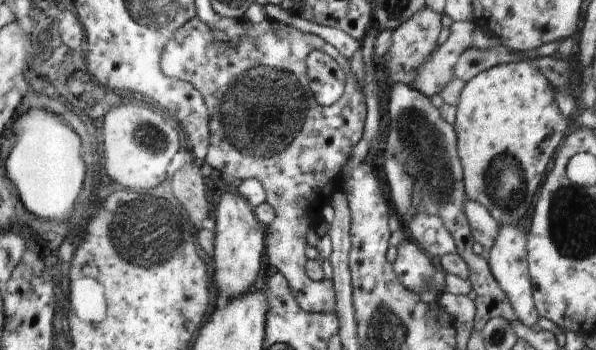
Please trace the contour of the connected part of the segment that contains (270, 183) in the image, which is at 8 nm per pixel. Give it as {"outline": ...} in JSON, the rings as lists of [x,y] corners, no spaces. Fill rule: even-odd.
{"outline":[[[194,16],[188,23],[185,23],[178,31],[176,35],[170,39],[170,42],[164,46],[163,53],[160,56],[161,70],[170,78],[176,78],[177,80],[184,80],[192,84],[204,98],[205,106],[207,107],[210,119],[209,119],[209,146],[207,149],[207,156],[205,157],[206,163],[210,167],[214,167],[226,177],[236,177],[236,179],[245,180],[246,178],[257,179],[266,192],[265,201],[268,202],[272,209],[275,211],[274,221],[271,221],[269,225],[264,229],[265,232],[265,253],[267,261],[272,267],[276,267],[276,271],[279,271],[284,279],[288,282],[292,295],[295,295],[296,303],[308,313],[335,311],[335,287],[332,280],[322,279],[320,282],[312,281],[305,272],[305,263],[308,261],[306,253],[304,253],[304,247],[306,247],[306,233],[320,222],[320,207],[324,204],[331,203],[331,197],[336,191],[339,191],[341,185],[340,173],[346,166],[346,163],[350,157],[350,153],[353,147],[362,139],[362,133],[364,133],[364,121],[366,119],[366,102],[365,96],[358,88],[355,75],[350,71],[350,59],[344,58],[338,50],[331,44],[325,42],[315,34],[303,33],[300,30],[286,25],[282,22],[273,21],[270,19],[264,19],[259,24],[252,24],[246,22],[245,34],[242,36],[241,42],[236,45],[232,50],[228,52],[222,52],[219,44],[215,42],[209,36],[211,33],[209,25],[200,21],[198,16]],[[319,49],[328,53],[328,55],[334,58],[334,61],[343,69],[346,74],[345,88],[342,95],[339,97],[339,101],[332,106],[321,106],[314,98],[313,93],[309,88],[309,79],[306,75],[306,57],[310,50]]]}

